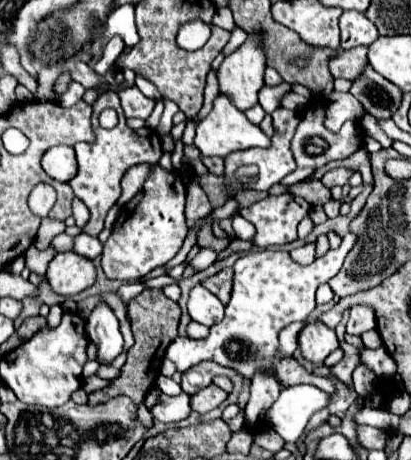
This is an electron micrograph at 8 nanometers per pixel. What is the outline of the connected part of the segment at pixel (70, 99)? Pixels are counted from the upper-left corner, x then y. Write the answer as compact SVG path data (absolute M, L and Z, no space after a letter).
M72 81L70 87L68 87L68 91L66 91L58 101L60 101L60 105L64 105L64 107L72 107L72 105L76 105L76 103L82 99L84 91L86 91L86 89L84 89L80 83Z

